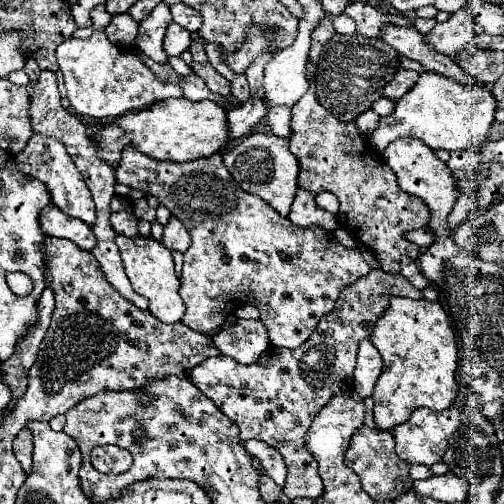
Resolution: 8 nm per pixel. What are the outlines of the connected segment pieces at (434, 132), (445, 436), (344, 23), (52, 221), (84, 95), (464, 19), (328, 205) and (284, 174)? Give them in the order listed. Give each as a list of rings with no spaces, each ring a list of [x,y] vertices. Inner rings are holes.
[[[422,72],[414,88],[404,94],[390,116],[380,118],[373,132],[371,144],[382,153],[390,142],[398,138],[418,138],[432,150],[474,150],[480,152],[486,144],[488,130],[494,122],[496,98],[488,84],[464,86],[452,78],[436,72]]]
[[[454,402],[450,408],[446,408],[442,412],[434,412],[434,410],[428,410],[428,408],[414,410],[412,416],[404,424],[398,424],[392,430],[394,440],[396,440],[398,456],[404,458],[408,464],[432,466],[436,462],[442,462],[442,456],[448,448],[448,440],[458,430],[462,414],[464,414],[464,404],[462,402]]]
[[[328,14],[328,16],[332,18],[334,28],[336,28],[338,34],[352,34],[352,32],[356,32],[356,24],[354,24],[354,20],[352,20],[352,18],[346,18],[346,14],[338,14],[338,16]]]
[[[56,206],[44,208],[40,214],[40,222],[42,222],[42,230],[46,230],[46,236],[68,238],[84,250],[92,250],[96,246],[96,236],[92,232],[92,226],[88,226],[78,218],[70,218]]]
[[[94,32],[84,40],[70,36],[56,48],[56,60],[64,74],[70,104],[78,114],[86,114],[92,118],[118,118],[128,110],[144,108],[168,96],[182,96],[182,90],[176,84],[156,80],[156,76],[146,68],[146,64],[134,50],[112,44],[104,32]]]
[[[462,6],[462,10],[454,12],[448,22],[436,24],[428,34],[426,42],[444,56],[454,56],[458,50],[462,50],[470,38],[474,38],[474,16],[468,6]]]
[[[322,192],[316,196],[316,204],[324,210],[328,210],[330,214],[336,214],[338,212],[338,198],[334,198],[334,194],[330,192]]]
[[[256,132],[224,154],[224,166],[228,168],[232,178],[240,184],[242,190],[262,198],[280,216],[288,216],[290,204],[298,188],[298,160],[288,150],[288,138]]]

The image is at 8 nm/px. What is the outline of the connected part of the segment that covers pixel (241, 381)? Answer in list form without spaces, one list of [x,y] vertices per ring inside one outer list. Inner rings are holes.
[[[382,268],[358,278],[338,296],[332,312],[324,314],[312,336],[296,350],[268,346],[252,364],[240,364],[232,358],[208,358],[198,364],[190,378],[214,404],[240,428],[240,438],[264,440],[274,446],[288,466],[284,494],[290,500],[318,500],[324,484],[318,476],[318,462],[306,450],[306,430],[314,416],[336,396],[352,390],[358,342],[370,338],[376,320],[388,308],[390,296],[406,296],[420,300],[422,292],[414,288],[402,274],[388,274]]]

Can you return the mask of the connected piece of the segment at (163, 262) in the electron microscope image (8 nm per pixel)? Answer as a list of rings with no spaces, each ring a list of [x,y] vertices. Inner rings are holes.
[[[116,236],[116,244],[124,262],[124,270],[132,282],[132,288],[138,294],[148,298],[148,310],[152,312],[152,316],[156,316],[160,322],[166,322],[166,324],[180,322],[184,316],[184,304],[178,294],[180,278],[176,276],[176,270],[174,270],[172,252],[162,242],[156,242],[154,238],[148,238],[148,236],[146,238],[144,236],[136,236],[136,238]]]

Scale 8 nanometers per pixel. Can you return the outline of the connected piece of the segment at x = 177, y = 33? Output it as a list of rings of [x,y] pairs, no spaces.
[[[172,22],[164,36],[164,52],[168,56],[180,56],[190,48],[190,32],[186,32],[182,26]]]

